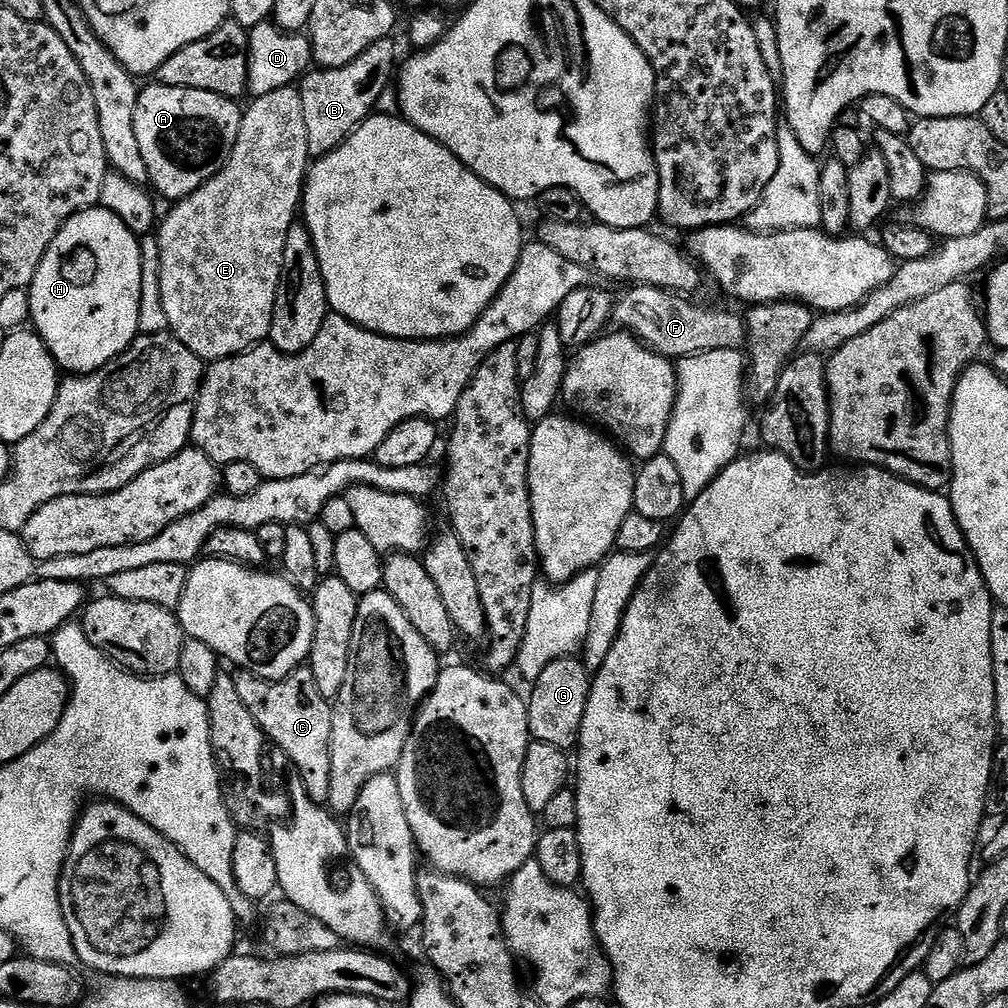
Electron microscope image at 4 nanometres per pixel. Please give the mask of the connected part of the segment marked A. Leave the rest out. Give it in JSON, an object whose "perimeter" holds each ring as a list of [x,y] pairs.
{"perimeter":[[[159,82],[149,84],[152,85],[141,91],[134,110],[134,134],[138,134],[138,150],[142,150],[142,158],[146,161],[151,187],[156,187],[168,202],[184,200],[210,178],[217,176],[222,166],[226,166],[234,150],[234,142],[238,142],[242,108],[237,101],[227,100],[206,90],[175,88]]]}

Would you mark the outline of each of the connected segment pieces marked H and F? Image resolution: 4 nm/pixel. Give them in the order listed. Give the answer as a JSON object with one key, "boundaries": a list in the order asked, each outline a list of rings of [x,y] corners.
{"boundaries":[[[[97,206],[87,208],[78,214],[74,214],[63,224],[58,230],[58,234],[54,238],[54,242],[50,242],[50,246],[46,250],[46,254],[42,258],[42,262],[38,266],[38,270],[34,274],[32,283],[28,285],[28,297],[30,298],[30,324],[34,329],[40,341],[48,348],[48,352],[56,359],[57,365],[61,369],[65,368],[68,374],[87,374],[96,372],[102,366],[106,366],[114,358],[118,358],[123,354],[129,346],[134,343],[140,327],[138,326],[138,306],[142,302],[142,254],[140,253],[140,240],[138,236],[127,228],[126,224],[112,213],[110,210]]],[[[637,284],[629,287],[628,292],[621,300],[615,301],[612,310],[611,323],[617,329],[623,330],[630,336],[635,336],[645,348],[650,348],[659,356],[669,358],[683,358],[686,356],[697,356],[703,352],[713,352],[714,350],[740,350],[746,344],[746,324],[732,312],[727,312],[724,308],[703,308],[700,304],[695,304],[695,299],[684,294],[666,292],[663,288],[655,288],[649,284]]]]}

